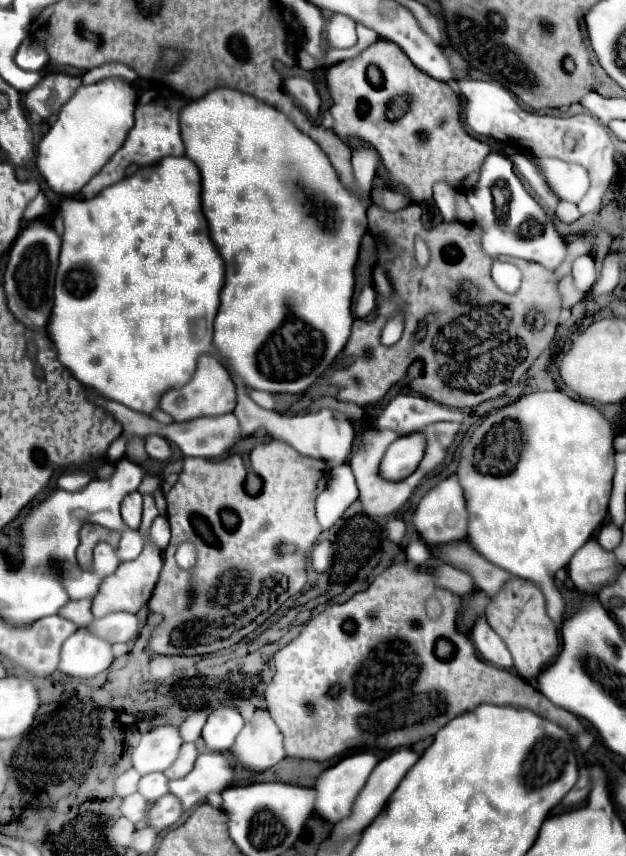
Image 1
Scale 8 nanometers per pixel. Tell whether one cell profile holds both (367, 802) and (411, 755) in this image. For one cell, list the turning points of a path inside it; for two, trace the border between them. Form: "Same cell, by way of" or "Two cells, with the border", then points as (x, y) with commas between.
Same cell, by way of (390, 779)

